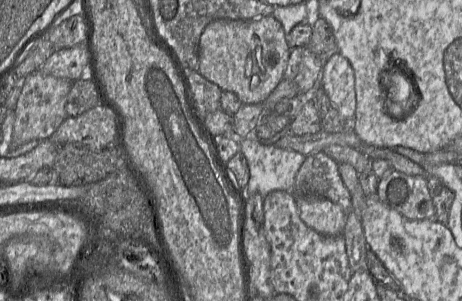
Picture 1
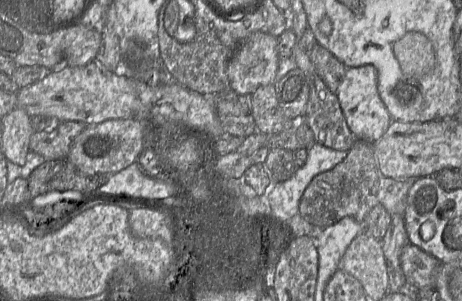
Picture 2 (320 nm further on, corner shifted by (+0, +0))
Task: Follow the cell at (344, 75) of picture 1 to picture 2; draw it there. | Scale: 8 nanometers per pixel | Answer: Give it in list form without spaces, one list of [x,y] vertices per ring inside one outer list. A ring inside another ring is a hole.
[[[367,64],[347,67],[344,78],[336,91],[347,125],[357,140],[375,144],[387,131],[392,118],[377,89],[377,71]]]

